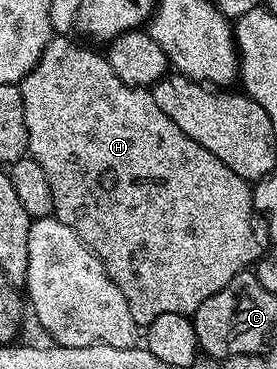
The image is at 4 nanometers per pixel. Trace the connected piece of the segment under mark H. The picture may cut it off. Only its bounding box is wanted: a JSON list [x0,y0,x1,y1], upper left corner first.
[18,36,260,328]

